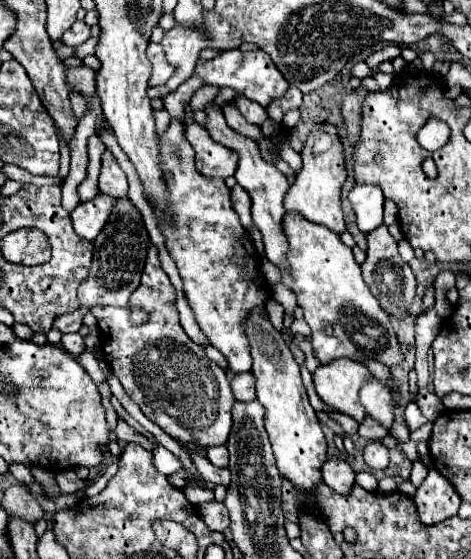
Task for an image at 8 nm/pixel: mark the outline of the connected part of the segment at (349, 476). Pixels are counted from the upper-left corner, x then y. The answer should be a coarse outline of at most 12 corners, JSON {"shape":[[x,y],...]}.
{"shape":[[329,455],[321,467],[333,491],[349,491],[355,483],[351,465]]}

